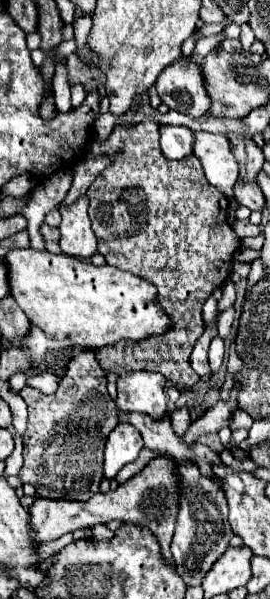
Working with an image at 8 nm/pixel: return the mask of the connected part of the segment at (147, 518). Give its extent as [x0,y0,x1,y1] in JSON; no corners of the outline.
[30,457,180,569]

